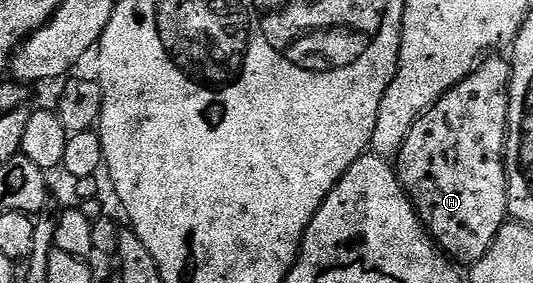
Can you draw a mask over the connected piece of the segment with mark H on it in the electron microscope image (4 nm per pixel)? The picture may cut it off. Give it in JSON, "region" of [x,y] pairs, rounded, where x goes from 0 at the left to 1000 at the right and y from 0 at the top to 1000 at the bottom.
{"region":[[[936,194],[908,201],[882,265],[865,279],[814,378],[779,424],[739,572],[741,608],[749,618],[756,671],[777,717],[779,749],[794,777],[794,795],[816,848],[816,862],[848,926],[871,936],[869,943],[887,940],[906,912],[955,767],[947,516],[959,223],[949,198],[929,198]]]}

